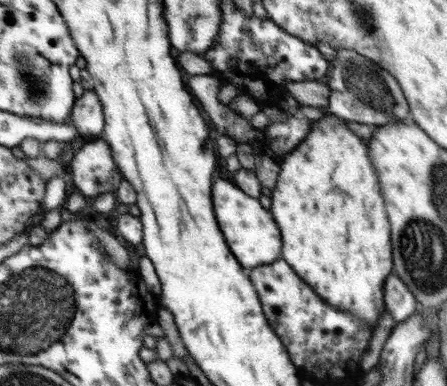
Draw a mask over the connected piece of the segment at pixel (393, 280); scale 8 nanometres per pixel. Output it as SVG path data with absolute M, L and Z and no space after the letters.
M390 274L386 278L383 284L383 302L397 323L409 319L418 310L415 296L409 292L409 288L397 275Z

